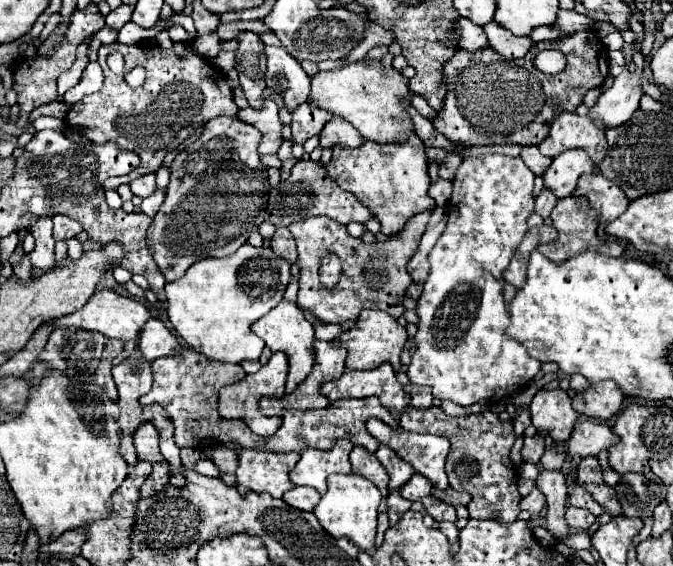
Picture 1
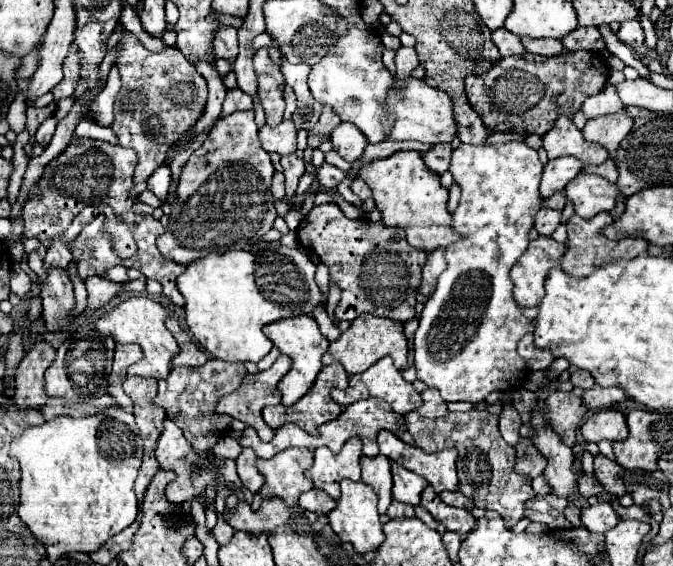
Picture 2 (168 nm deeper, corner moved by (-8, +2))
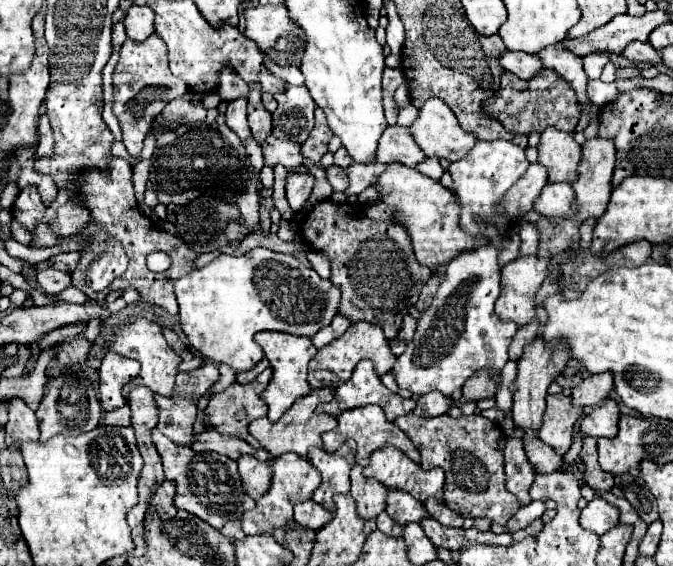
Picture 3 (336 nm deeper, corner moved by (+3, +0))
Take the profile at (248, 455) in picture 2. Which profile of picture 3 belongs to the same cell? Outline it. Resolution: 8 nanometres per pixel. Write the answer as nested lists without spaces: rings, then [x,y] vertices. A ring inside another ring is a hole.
[[[242,455],[238,459],[238,469],[246,493],[252,499],[260,499],[262,493],[268,491],[268,485],[272,481],[272,471],[268,469],[268,461],[262,463],[252,455]]]

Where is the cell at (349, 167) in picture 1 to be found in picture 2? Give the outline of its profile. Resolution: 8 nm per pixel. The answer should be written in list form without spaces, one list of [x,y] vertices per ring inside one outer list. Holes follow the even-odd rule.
[[[397,151],[385,159],[373,159],[355,169],[353,175],[337,169],[335,165],[323,163],[317,169],[317,177],[323,187],[337,187],[343,179],[363,179],[373,191],[375,205],[383,215],[383,225],[405,229],[409,245],[417,249],[433,251],[437,247],[447,247],[449,243],[459,239],[459,235],[451,231],[451,215],[447,211],[447,189],[441,187],[439,175],[425,165],[423,155],[419,151]]]

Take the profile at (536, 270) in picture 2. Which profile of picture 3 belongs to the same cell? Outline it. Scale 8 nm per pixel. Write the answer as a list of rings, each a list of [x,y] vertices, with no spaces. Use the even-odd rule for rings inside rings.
[[[520,257],[502,269],[502,293],[496,301],[496,315],[502,321],[516,321],[518,327],[534,319],[534,297],[548,275],[548,261]]]

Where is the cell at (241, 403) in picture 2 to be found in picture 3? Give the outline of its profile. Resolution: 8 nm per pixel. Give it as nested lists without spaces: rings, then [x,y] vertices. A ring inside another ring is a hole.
[[[268,367],[266,371],[262,371],[262,373],[256,377],[256,381],[246,383],[246,385],[234,383],[234,385],[230,385],[226,391],[212,395],[212,399],[210,399],[210,403],[208,403],[206,411],[204,411],[206,417],[208,417],[208,425],[214,427],[216,431],[220,431],[220,435],[226,435],[226,437],[240,437],[240,439],[244,439],[246,443],[250,443],[254,449],[260,449],[260,443],[248,433],[248,425],[250,425],[254,419],[266,417],[266,413],[268,413],[268,407],[266,407],[266,403],[262,401],[260,393],[266,389],[266,385],[270,383],[270,379],[272,379],[272,369]],[[240,409],[246,411],[246,419],[242,419],[242,421],[236,419],[236,411],[240,411]]]

